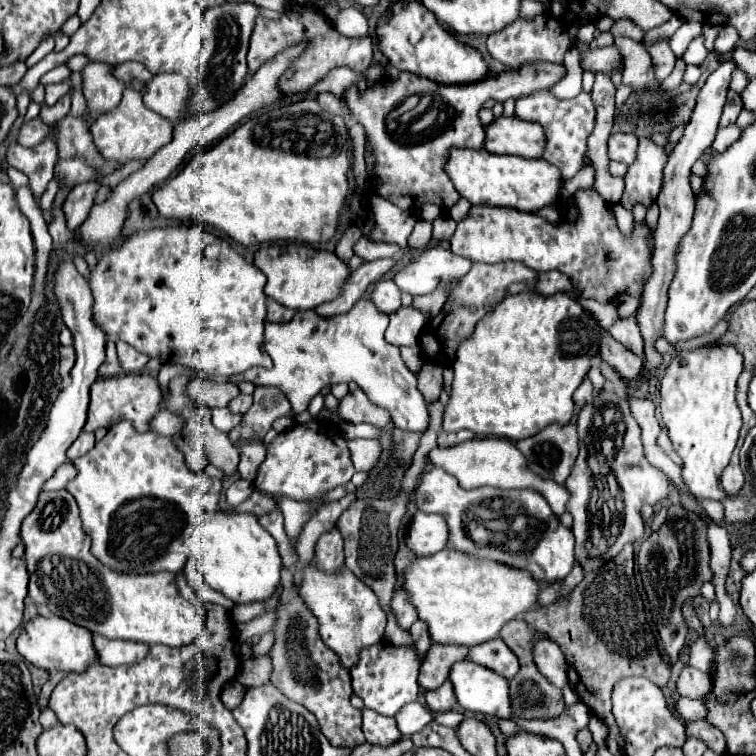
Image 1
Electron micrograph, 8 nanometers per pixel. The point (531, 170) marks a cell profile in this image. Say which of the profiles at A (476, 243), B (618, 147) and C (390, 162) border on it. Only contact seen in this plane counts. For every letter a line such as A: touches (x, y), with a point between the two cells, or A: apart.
A: touches (504, 206)
B: apart
C: touches (446, 160)

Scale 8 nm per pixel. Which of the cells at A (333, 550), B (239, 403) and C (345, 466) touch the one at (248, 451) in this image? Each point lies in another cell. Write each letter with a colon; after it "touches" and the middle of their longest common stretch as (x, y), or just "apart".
A: apart
B: apart
C: touches (260, 465)

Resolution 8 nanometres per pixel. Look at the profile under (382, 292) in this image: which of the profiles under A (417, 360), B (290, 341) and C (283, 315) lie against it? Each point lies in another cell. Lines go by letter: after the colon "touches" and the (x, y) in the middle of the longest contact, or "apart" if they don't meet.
A: apart
B: touches (379, 309)
C: apart

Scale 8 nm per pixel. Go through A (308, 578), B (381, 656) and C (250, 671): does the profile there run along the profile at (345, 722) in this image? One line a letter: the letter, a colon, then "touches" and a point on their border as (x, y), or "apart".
A: touches (319, 633)
B: touches (351, 681)
C: touches (271, 666)

